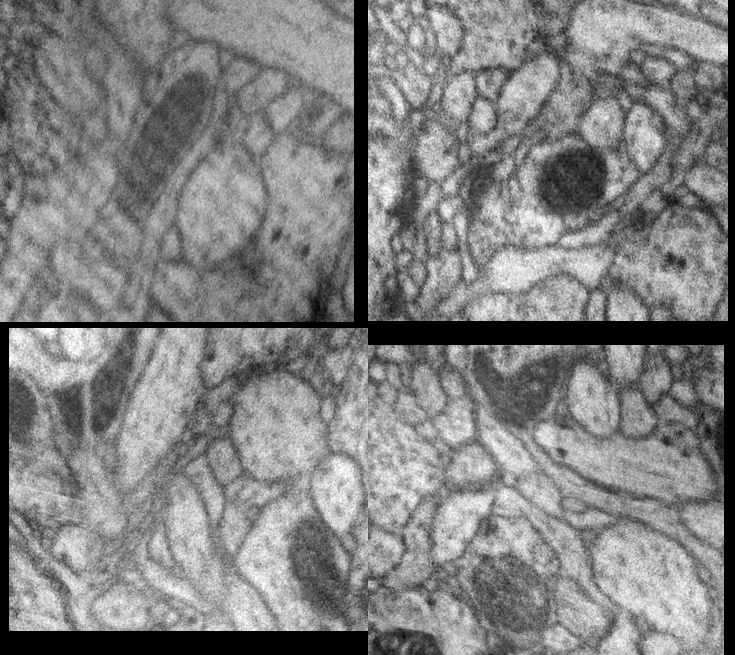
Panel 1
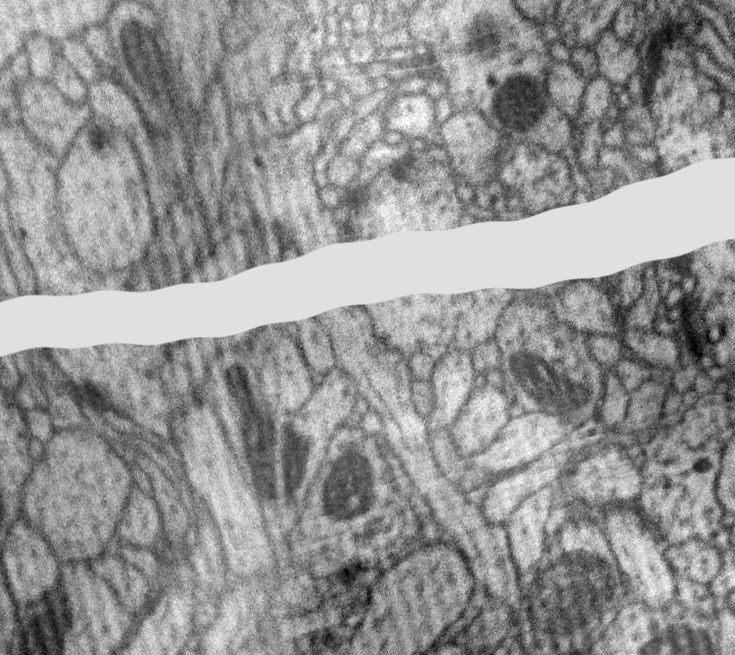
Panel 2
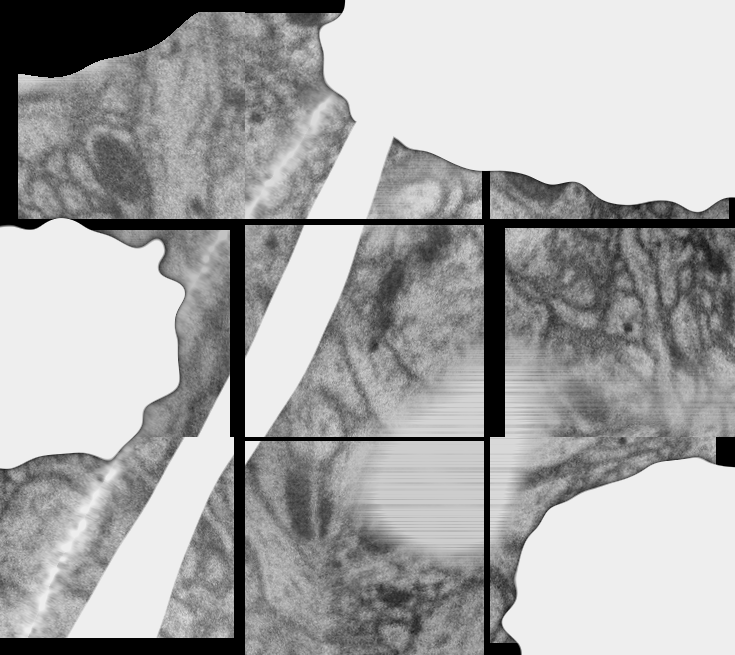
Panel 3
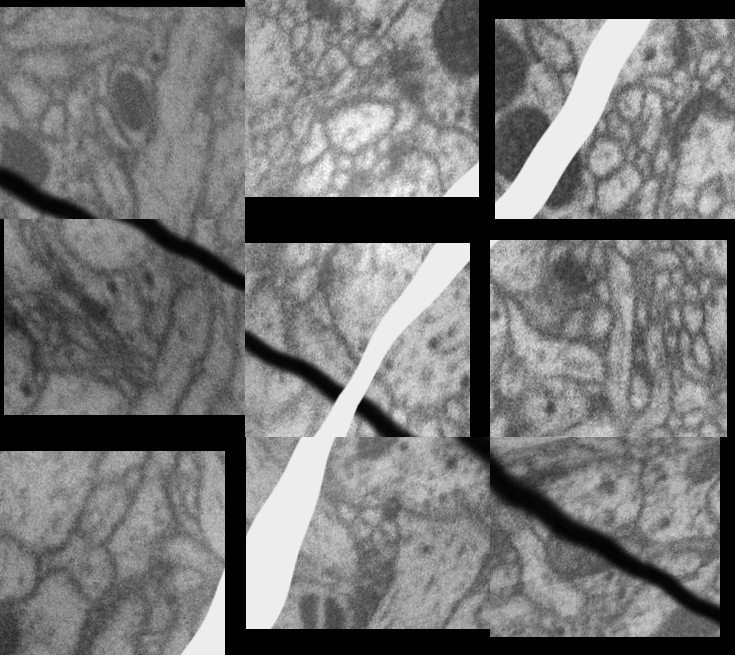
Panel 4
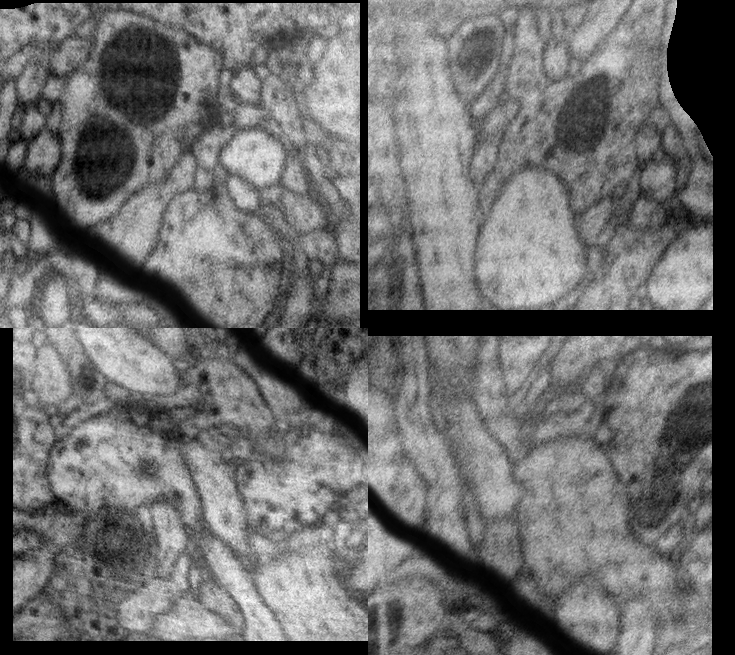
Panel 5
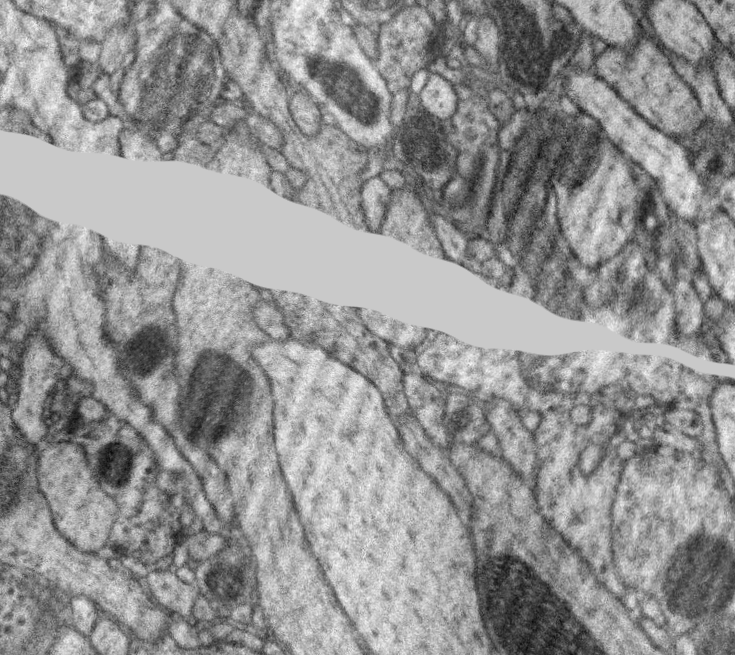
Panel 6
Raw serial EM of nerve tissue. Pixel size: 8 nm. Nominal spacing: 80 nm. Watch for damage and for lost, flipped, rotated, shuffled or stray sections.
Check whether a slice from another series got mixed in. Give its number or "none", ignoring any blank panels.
6

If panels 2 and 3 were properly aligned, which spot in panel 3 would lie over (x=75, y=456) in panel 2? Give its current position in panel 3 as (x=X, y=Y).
(x=50, y=494)

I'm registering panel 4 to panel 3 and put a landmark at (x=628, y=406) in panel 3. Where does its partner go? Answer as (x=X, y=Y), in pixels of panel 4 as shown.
(x=576, y=416)

